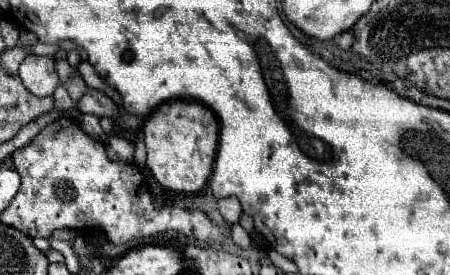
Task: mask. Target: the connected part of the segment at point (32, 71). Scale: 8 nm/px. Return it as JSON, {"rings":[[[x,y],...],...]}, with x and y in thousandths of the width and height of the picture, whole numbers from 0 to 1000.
{"rings":[[[67,196],[44,233],[44,284],[53,313],[84,349],[116,349],[124,313],[133,305],[124,269],[124,225],[111,204]]]}

